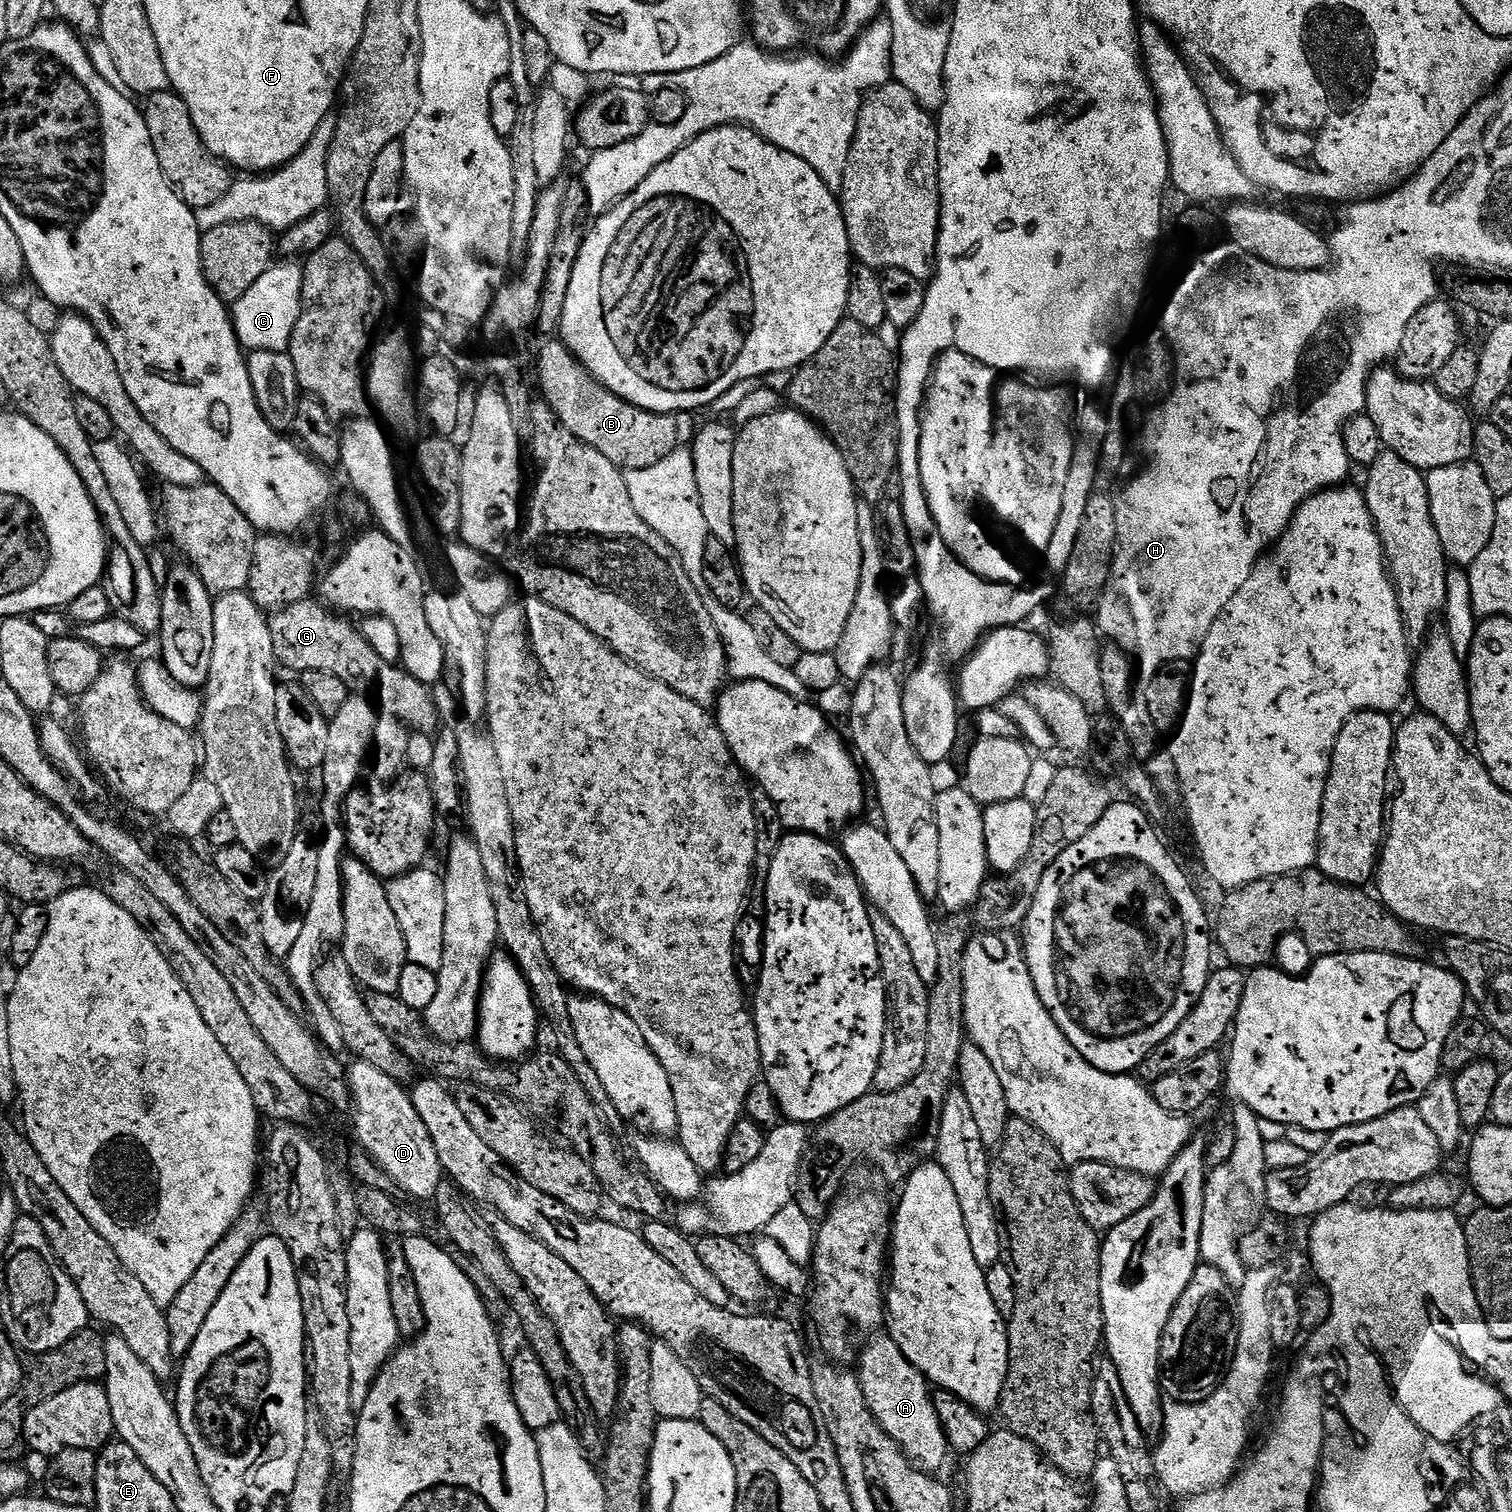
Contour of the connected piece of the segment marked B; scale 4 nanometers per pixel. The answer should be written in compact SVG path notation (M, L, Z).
M548 338L540 348L540 353L536 356L536 376L540 379L538 392L542 395L543 403L556 412L557 418L586 446L594 446L598 454L606 454L614 466L618 466L624 472L634 470L646 470L646 466L654 466L662 462L662 458L670 458L674 450L688 448L691 445L697 431L695 415L692 412L647 412L645 408L634 406L626 402L618 394L614 394L604 384L598 383L595 378L586 370L586 366L578 360L576 356L564 345L559 338Z

